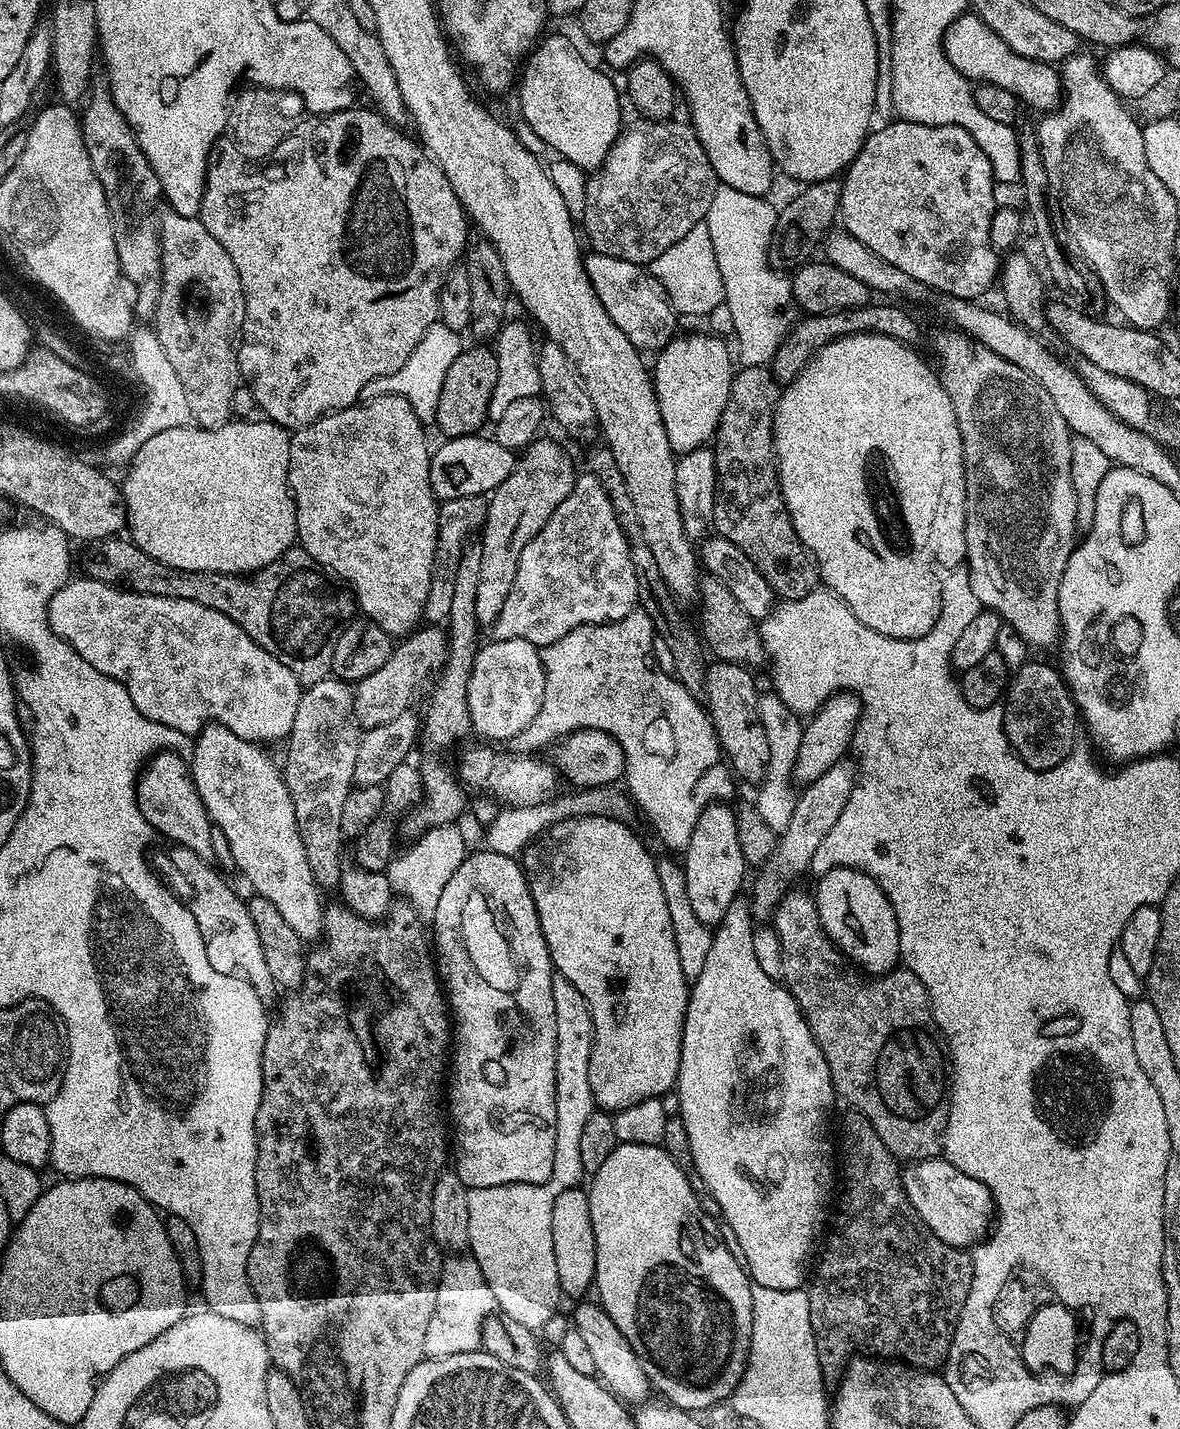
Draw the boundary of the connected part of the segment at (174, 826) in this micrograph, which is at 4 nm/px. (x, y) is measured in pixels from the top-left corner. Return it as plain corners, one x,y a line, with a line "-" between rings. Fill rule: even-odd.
160,752
151,757
143,767
136,783
136,804
153,831
164,834
175,844
194,850
204,861
211,863
217,855
214,826
208,818
208,812
197,794
187,765
171,752
-
198,840
204,840
208,848
202,852

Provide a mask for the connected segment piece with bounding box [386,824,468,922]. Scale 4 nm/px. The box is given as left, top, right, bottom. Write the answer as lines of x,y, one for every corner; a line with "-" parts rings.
454,824
429,828
411,844
406,852
401,852
390,860
386,869
393,893
404,894
403,899
409,903
421,921
428,922
437,912
438,901
447,882
454,876
454,871
468,855
464,841

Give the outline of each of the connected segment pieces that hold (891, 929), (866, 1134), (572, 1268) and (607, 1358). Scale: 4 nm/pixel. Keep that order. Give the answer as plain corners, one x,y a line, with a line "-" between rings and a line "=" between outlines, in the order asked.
843,867
830,870
815,882
814,899
820,925
845,957
857,964
853,964
857,969
872,976
883,976
901,963
896,915
874,878
856,868
=
855,1111
848,1120
844,1120
844,1204
840,1204
840,1220
836,1220
836,1232
832,1232
832,1243
828,1244
828,1253
824,1256
820,1272
813,1284
807,1285
806,1291
810,1302
810,1326
814,1334
814,1346
820,1363
820,1375
825,1385
832,1386
844,1375
850,1361
859,1354
864,1358
883,1358
908,1365
910,1368
936,1370
948,1358
952,1345
952,1335
956,1323
960,1320
960,1312
964,1308
964,1300
970,1294
972,1285
972,1258
963,1247
955,1243
947,1244
940,1236
935,1236
918,1215
913,1201
910,1199
905,1181
900,1180
898,1161
890,1149
878,1138
874,1126
862,1113
=
583,1187
567,1188
554,1198
552,1211
552,1237
554,1238
554,1266
558,1268
560,1291
565,1297
584,1298
596,1279
596,1239
590,1222
590,1202
=
580,1302
576,1308
576,1322
574,1318
574,1331
582,1334
583,1340
586,1342
590,1354
594,1357
594,1370
596,1376
602,1381
605,1388
621,1402
627,1402
632,1406
639,1406
649,1399
648,1396
648,1376
644,1373
644,1368
640,1365
641,1357
638,1355
637,1349
630,1346
630,1342
618,1330
618,1326
614,1326
614,1322
606,1314
606,1310
600,1307
599,1303
584,1304
588,1302

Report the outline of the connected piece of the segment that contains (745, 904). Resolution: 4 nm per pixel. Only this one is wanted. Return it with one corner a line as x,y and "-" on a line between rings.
737,898
730,902
726,914
720,919
719,924
715,925
702,972
690,984
688,1009
682,1034
680,1069
674,1092
675,1095
680,1095
678,1117
685,1124
688,1139
687,1155
690,1159
692,1158
692,1164
696,1167
701,1182
704,1183
705,1193
716,1203
719,1215
724,1215
724,1220
728,1223
733,1238
736,1239
735,1247
746,1265
751,1283
757,1288
794,1290
801,1287
799,1279
803,1259
806,1258
808,1244
811,1243
812,1234
820,1221
821,1209
824,1208
825,1195
828,1192
829,1173
822,1154
821,1135
824,1128
825,1109
828,1109
828,1098
834,1093
834,1089
830,1070
826,1066
826,1058
818,1042
814,1042
814,1034
810,1034
810,1028
803,1014
800,1013
798,1002
779,979
772,980
771,974
760,965
760,960
756,957
756,940
752,937
752,924
754,925
754,917
749,901

